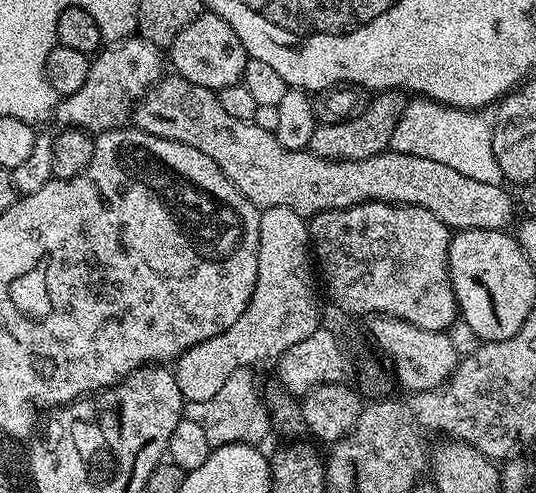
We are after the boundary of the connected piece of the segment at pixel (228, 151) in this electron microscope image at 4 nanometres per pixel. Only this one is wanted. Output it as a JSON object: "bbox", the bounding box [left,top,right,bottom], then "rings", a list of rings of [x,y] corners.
{"bbox":[132,74,516,232],"rings":[[[177,74],[163,75],[162,79],[158,81],[154,87],[146,91],[145,96],[133,105],[132,108],[132,124],[133,127],[144,130],[148,134],[156,134],[160,138],[168,138],[176,142],[184,142],[188,146],[192,146],[196,150],[200,150],[200,154],[208,154],[208,158],[212,158],[212,162],[216,162],[216,166],[220,166],[220,170],[228,178],[228,182],[232,182],[232,186],[236,190],[240,190],[240,194],[244,194],[244,198],[248,198],[248,202],[252,202],[260,210],[274,206],[286,206],[289,210],[294,210],[296,214],[309,218],[327,212],[333,208],[351,208],[357,204],[365,204],[367,200],[379,200],[385,204],[411,204],[417,208],[428,210],[432,214],[436,214],[436,218],[440,218],[440,222],[444,222],[446,227],[451,230],[461,230],[463,228],[479,228],[480,230],[496,230],[497,232],[509,229],[515,223],[514,208],[516,212],[516,200],[509,196],[503,189],[503,185],[489,184],[488,182],[478,182],[473,178],[468,178],[465,174],[460,174],[457,170],[452,170],[450,166],[446,166],[441,162],[432,161],[431,158],[416,157],[414,154],[406,154],[387,150],[376,154],[372,158],[364,158],[363,160],[326,160],[322,156],[318,156],[315,152],[303,150],[297,152],[296,150],[288,150],[280,144],[274,133],[264,130],[259,124],[255,124],[248,120],[237,120],[232,118],[232,114],[227,114],[224,111],[224,106],[220,106],[220,98],[217,91],[213,88],[205,88],[204,86],[196,86],[196,82],[188,82],[184,77]]]}

